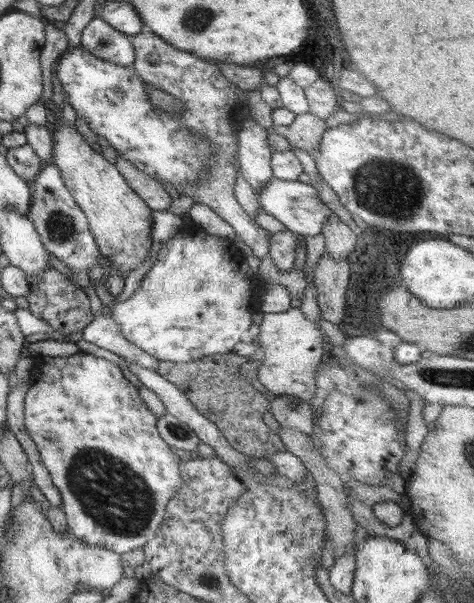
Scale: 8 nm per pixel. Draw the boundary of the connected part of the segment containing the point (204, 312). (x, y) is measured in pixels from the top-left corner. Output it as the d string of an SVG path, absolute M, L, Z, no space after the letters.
M188 225L180 229L179 232L171 238L172 239L168 239L168 241L163 243L162 249L160 249L160 253L157 255L157 260L142 278L139 288L129 299L120 301L112 307L111 314L116 320L116 323L121 327L121 334L128 339L129 342L135 343L141 350L144 350L162 362L188 363L190 360L197 360L209 355L232 352L234 345L242 339L242 335L244 335L253 324L252 315L259 312L259 292L262 287L260 277L250 270L245 256L239 253L234 243L230 243L228 239L211 236L210 234L206 234L202 228L193 225Z

